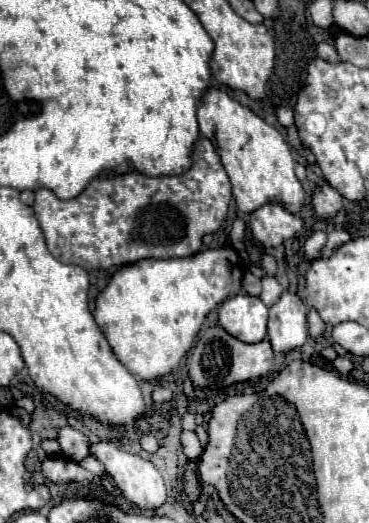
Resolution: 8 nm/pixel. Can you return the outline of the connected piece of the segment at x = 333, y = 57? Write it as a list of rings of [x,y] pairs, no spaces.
[[[319,43],[319,45],[317,45],[317,53],[319,53],[321,59],[325,59],[325,61],[329,61],[329,63],[339,63],[339,61],[341,61],[339,53],[337,53],[335,47],[329,45],[329,43]]]

